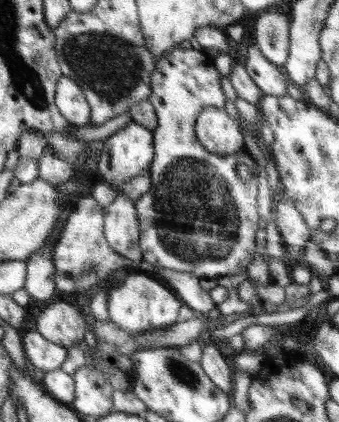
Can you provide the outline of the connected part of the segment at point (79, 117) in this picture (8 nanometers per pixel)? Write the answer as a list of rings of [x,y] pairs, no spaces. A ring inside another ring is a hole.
[[[62,76],[55,89],[55,105],[60,114],[74,125],[88,125],[91,108],[76,82]]]

